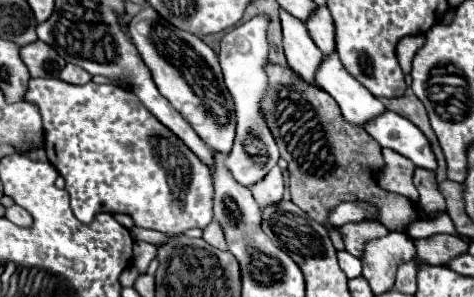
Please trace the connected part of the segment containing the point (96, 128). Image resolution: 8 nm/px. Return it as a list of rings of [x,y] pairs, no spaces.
[[[30,79],[24,101],[38,107],[44,123],[44,149],[48,161],[66,179],[70,205],[82,223],[90,223],[98,213],[124,213],[136,227],[184,233],[192,227],[204,229],[212,221],[214,183],[210,167],[204,165],[166,125],[162,125],[144,105],[116,85],[72,85],[60,79]]]

